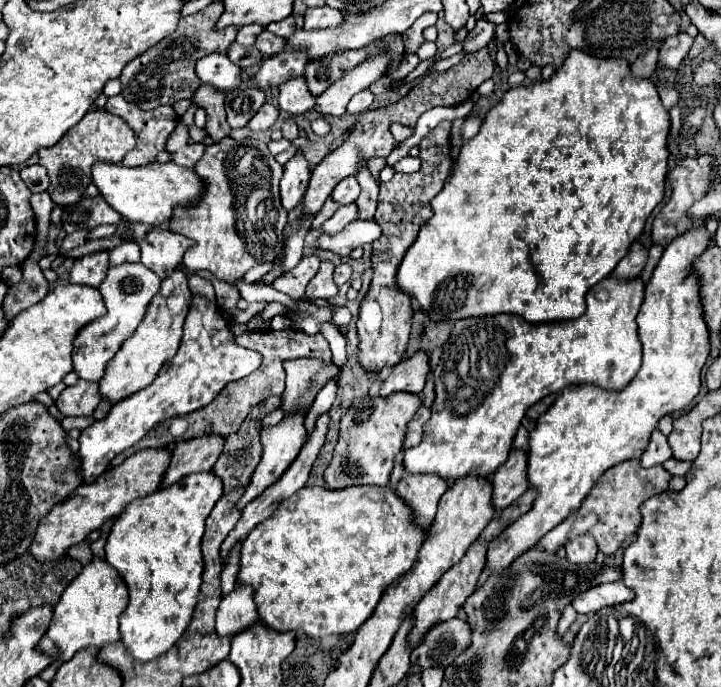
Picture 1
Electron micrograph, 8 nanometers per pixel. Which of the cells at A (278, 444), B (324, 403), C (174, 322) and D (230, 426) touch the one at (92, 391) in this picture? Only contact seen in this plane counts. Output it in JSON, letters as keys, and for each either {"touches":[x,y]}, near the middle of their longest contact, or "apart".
{"A":"apart","B":"apart","C":{"touches":[99,390]},"D":"apart"}

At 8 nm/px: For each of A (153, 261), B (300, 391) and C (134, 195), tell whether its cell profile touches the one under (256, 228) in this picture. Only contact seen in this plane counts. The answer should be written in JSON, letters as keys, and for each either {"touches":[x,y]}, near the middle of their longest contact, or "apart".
{"A":{"touches":[184,236]},"B":"apart","C":{"touches":[192,205]}}

